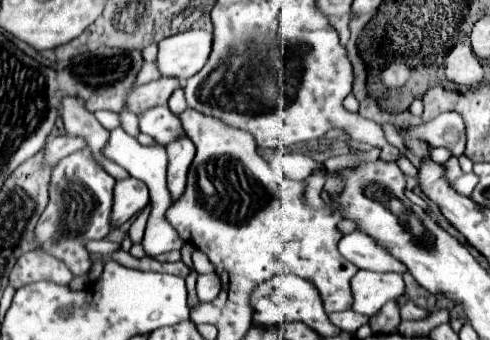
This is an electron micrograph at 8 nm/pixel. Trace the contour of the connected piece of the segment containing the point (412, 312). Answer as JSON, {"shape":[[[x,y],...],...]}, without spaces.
{"shape":[[[410,302],[408,306],[404,306],[404,308],[400,310],[400,316],[402,316],[404,320],[422,320],[422,318],[428,318],[428,316],[430,316],[430,312]]]}

